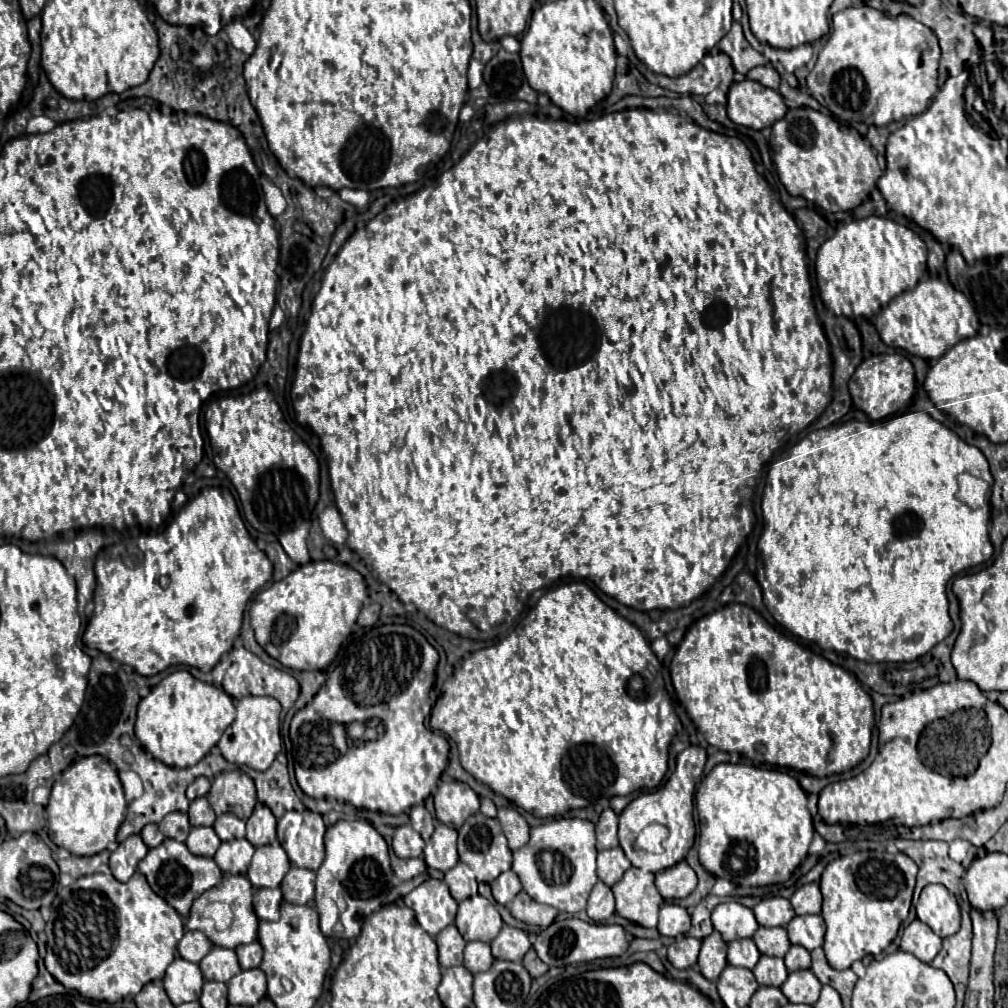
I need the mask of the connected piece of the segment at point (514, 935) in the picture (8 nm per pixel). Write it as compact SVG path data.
M503 925L501 933L489 945L491 945L493 957L503 961L521 961L523 955L531 949L527 933L509 925Z

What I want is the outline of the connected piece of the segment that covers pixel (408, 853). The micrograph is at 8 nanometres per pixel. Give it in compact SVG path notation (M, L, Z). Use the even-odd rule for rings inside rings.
M401 825L395 829L391 847L393 847L395 855L399 855L399 857L421 857L425 841L411 825Z

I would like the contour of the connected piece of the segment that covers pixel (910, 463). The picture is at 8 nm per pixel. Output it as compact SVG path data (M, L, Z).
M911 411L877 423L847 421L839 425L829 425L825 429L811 431L797 445L778 454L769 466L761 501L765 529L758 541L760 555L755 572L762 590L763 601L777 624L801 639L817 643L821 649L847 653L859 661L869 661L869 663L915 661L917 657L925 655L931 647L941 643L953 629L947 611L949 609L947 591L945 591L947 581L969 567L985 563L993 555L993 547L989 543L989 515L991 515L989 503L981 505L979 509L969 509L963 501L957 499L957 491L959 491L957 475L961 473L971 473L977 479L993 483L985 455L977 447L971 447L965 441L961 441L951 429L937 423L925 411Z

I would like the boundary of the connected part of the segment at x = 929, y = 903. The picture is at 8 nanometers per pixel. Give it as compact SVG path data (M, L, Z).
M927 885L917 901L917 917L927 923L939 937L959 931L961 915L957 899L943 885Z

